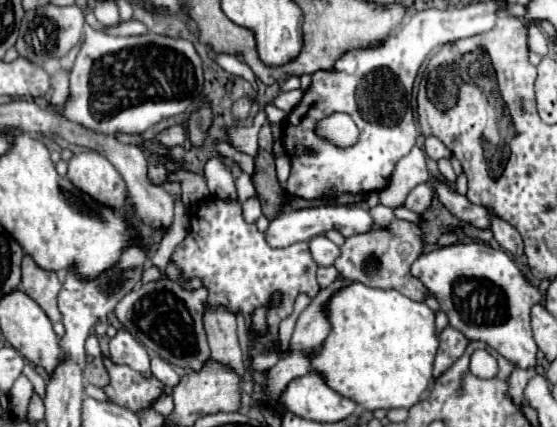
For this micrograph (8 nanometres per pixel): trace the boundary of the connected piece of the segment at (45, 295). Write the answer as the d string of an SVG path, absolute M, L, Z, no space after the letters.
M31 256L23 258L23 278L19 288L29 294L49 316L51 322L59 322L61 314L57 310L57 294L61 290L61 282L57 280L57 272L39 268Z

